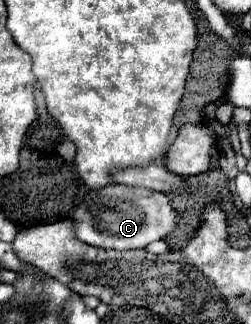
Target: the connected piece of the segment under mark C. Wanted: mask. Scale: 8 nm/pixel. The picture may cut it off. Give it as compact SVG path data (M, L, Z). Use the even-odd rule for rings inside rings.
M109 185L101 191L89 191L73 215L79 241L101 249L145 249L149 243L165 239L177 227L177 211L165 193L151 189Z

